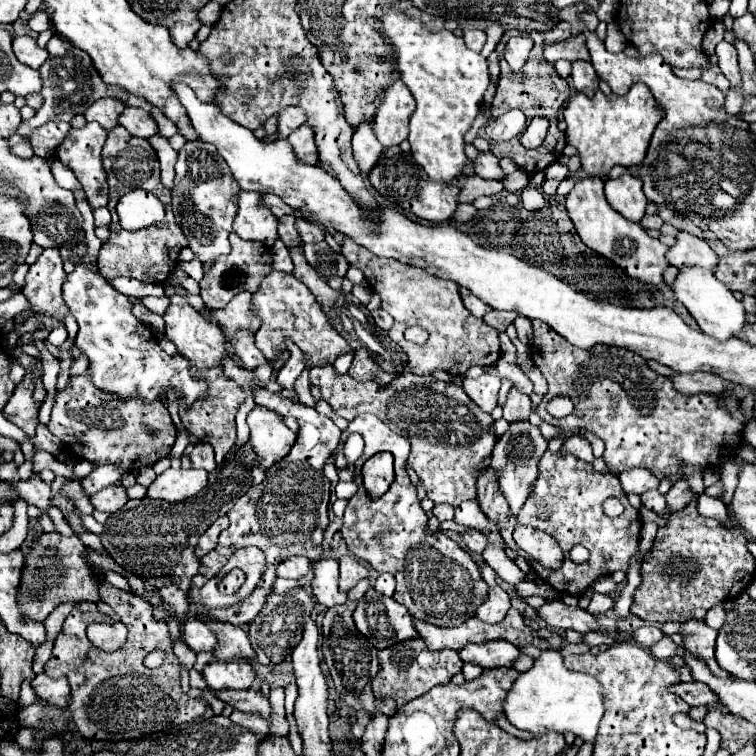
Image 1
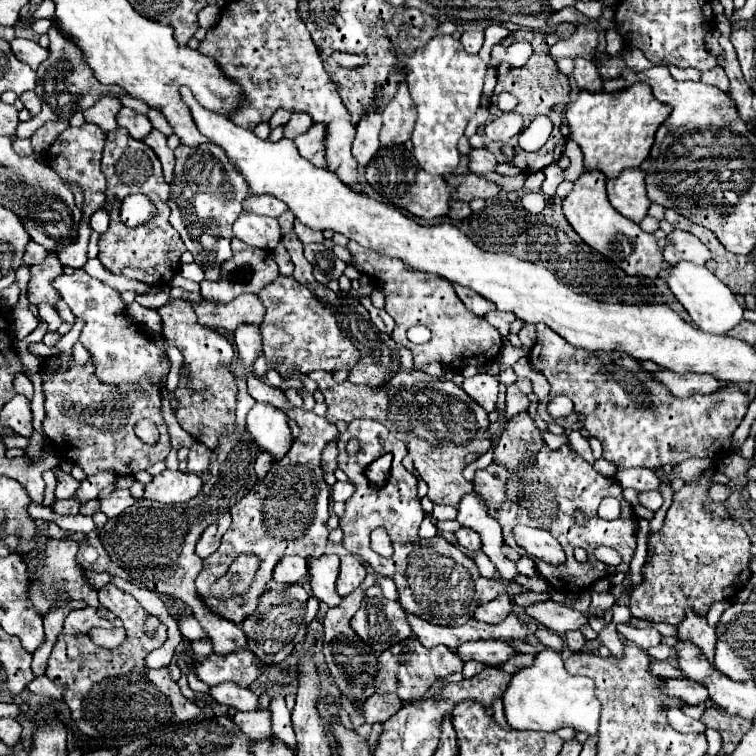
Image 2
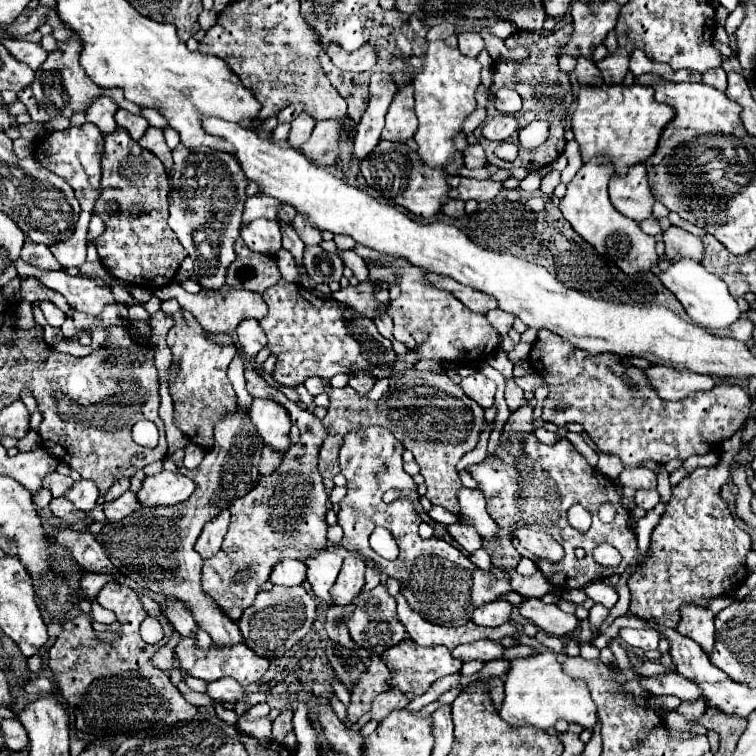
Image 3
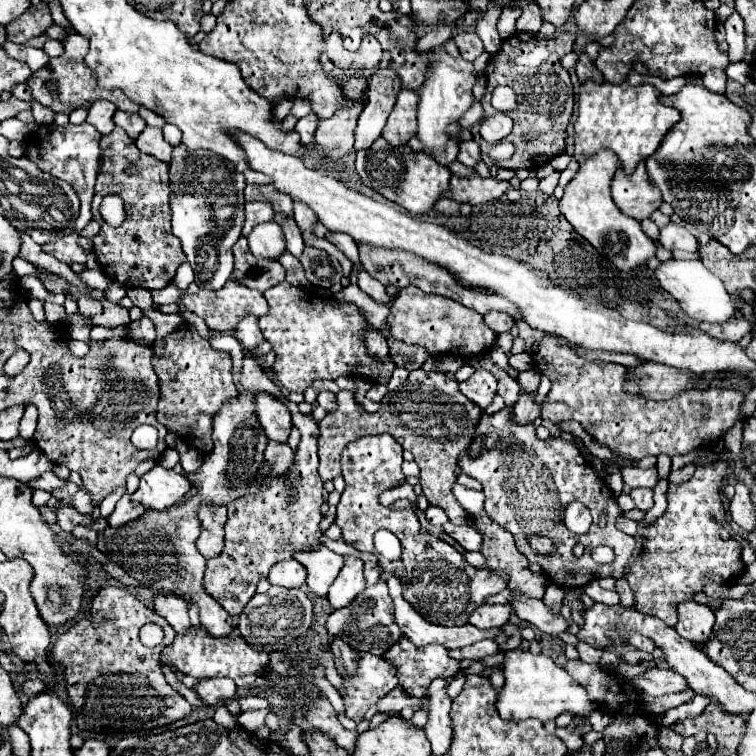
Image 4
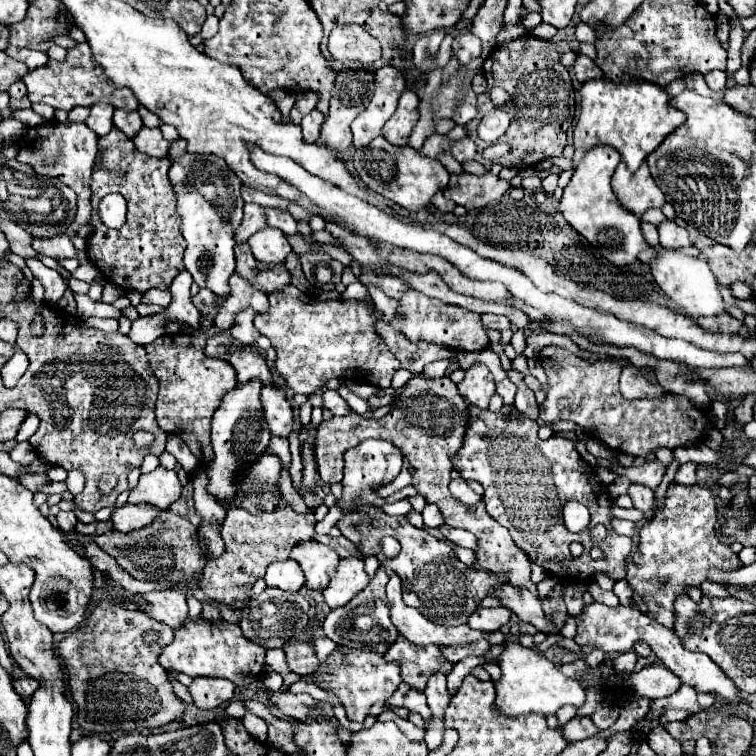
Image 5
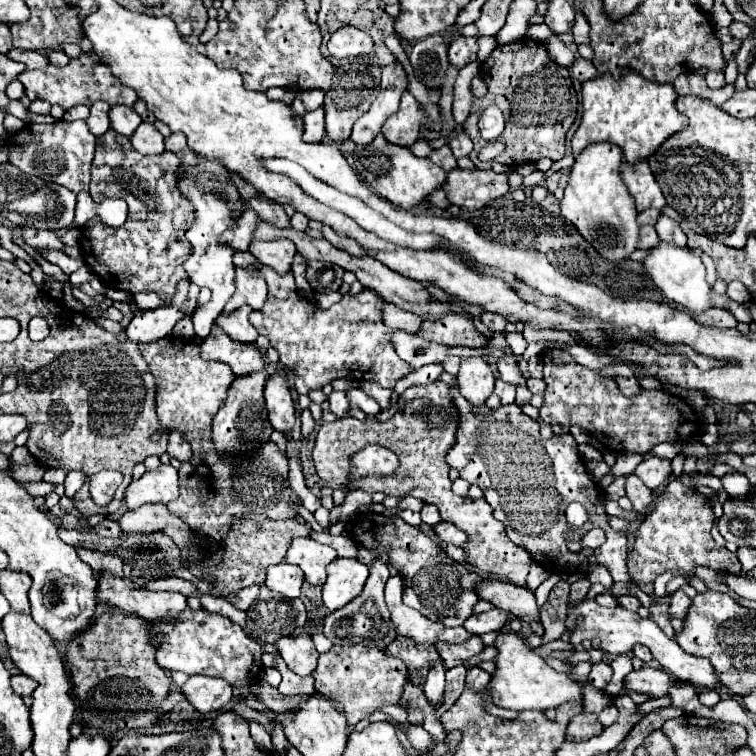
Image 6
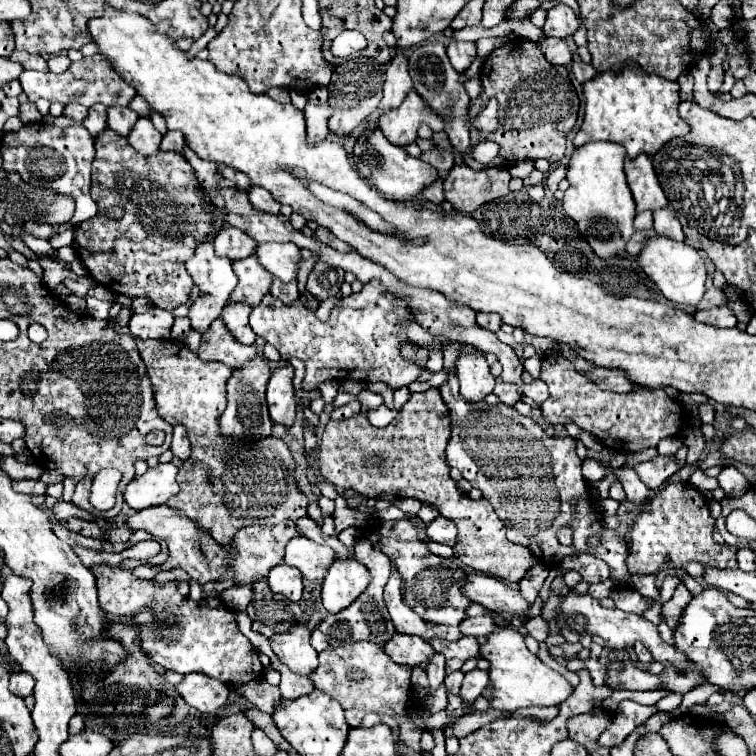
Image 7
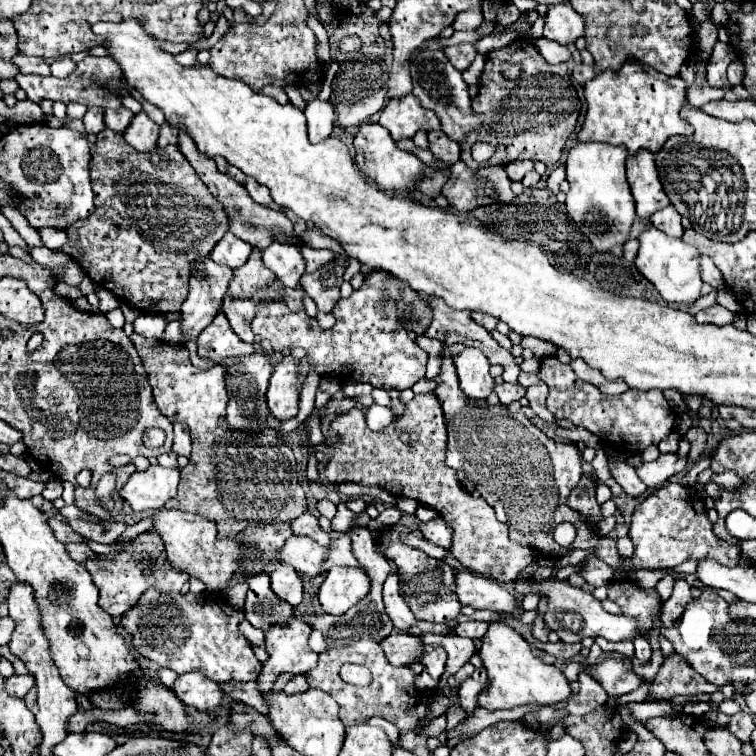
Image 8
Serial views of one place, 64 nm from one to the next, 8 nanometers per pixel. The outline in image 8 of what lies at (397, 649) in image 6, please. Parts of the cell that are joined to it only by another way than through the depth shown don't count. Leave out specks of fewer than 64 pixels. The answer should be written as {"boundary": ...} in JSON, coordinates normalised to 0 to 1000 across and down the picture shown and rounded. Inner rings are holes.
{"boundary":[[[519,836],[513,844],[508,844],[503,849],[513,876],[519,876],[521,881],[540,881],[550,873],[556,873],[558,868],[558,854],[556,854],[556,844],[534,839],[534,836]]]}

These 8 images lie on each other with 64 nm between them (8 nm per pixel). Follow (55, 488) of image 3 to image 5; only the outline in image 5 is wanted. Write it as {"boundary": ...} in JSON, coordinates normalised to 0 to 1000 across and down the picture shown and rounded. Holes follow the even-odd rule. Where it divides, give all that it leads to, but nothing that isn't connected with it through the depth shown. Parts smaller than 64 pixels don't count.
{"boundary":[[[32,624],[32,630],[26,630],[24,638],[34,643],[40,651],[48,651],[48,646],[56,646],[58,640],[63,640],[63,632],[56,624]]]}

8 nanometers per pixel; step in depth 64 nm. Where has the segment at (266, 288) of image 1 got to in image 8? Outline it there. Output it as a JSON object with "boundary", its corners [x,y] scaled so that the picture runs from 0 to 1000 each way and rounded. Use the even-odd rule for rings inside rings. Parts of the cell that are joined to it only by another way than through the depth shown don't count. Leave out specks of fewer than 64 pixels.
{"boundary":[[[492,360],[492,365],[481,368],[476,384],[444,402],[442,418],[442,434],[429,437],[402,410],[381,413],[376,399],[344,399],[333,437],[339,444],[357,450],[365,466],[392,458],[402,460],[423,497],[450,505],[487,505],[495,513],[537,516],[561,500],[566,466],[550,455],[550,444],[566,437],[571,413],[540,376],[534,376],[534,392],[521,392],[521,370],[511,360]]]}

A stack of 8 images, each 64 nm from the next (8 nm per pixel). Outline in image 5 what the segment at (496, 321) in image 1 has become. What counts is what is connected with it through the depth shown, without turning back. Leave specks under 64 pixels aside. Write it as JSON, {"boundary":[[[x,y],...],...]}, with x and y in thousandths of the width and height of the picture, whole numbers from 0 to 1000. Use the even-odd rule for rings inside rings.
{"boundary":[[[640,415],[638,429],[646,434],[653,434],[653,437],[661,437],[661,439],[675,434],[675,423],[669,418],[656,418],[656,415]]]}

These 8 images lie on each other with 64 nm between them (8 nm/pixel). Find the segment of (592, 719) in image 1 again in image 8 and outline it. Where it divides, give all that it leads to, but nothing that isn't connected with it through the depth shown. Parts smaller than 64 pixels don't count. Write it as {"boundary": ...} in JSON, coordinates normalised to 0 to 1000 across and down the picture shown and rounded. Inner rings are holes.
{"boundary":[[[648,823],[646,836],[638,844],[638,857],[632,868],[638,870],[638,878],[646,886],[648,899],[646,907],[632,921],[632,934],[643,937],[646,942],[664,937],[683,937],[690,931],[728,934],[754,921],[754,907],[746,892],[735,881],[725,881],[714,870],[709,870],[698,849],[667,823]]]}

